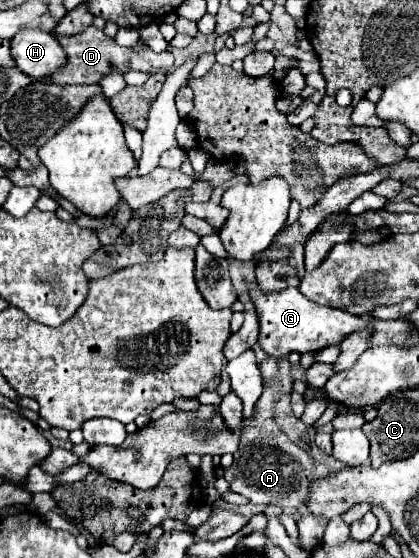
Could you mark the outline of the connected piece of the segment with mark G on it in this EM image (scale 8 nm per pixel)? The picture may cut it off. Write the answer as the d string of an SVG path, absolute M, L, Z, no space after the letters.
M255 286L249 292L261 324L259 346L265 354L275 358L283 358L291 350L297 350L301 354L323 350L331 344L339 344L345 336L355 332L355 328L363 328L363 316L351 316L339 308L321 306L313 300L307 300L307 296L303 296L299 288L293 286L279 292L265 292L259 286Z

